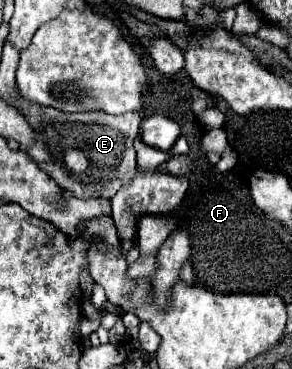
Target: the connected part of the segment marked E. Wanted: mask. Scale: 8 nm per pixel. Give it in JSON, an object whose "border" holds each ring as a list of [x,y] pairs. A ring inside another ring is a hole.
{"border":[[[19,97],[17,107],[29,121],[31,129],[35,131],[35,145],[29,151],[29,157],[49,173],[57,183],[61,179],[61,189],[75,193],[75,197],[107,197],[111,199],[131,177],[135,175],[135,149],[133,139],[139,133],[141,113],[131,111],[119,117],[107,115],[103,111],[89,111],[89,113],[63,113],[53,107],[39,107],[23,101]],[[75,175],[81,185],[75,185]]]}

